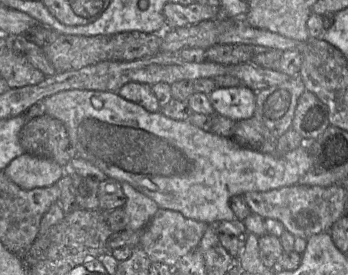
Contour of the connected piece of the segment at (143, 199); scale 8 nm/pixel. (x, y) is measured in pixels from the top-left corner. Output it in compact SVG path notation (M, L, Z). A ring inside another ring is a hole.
M121 182L121 187L127 199L123 207L129 217L127 228L134 231L144 230L158 211L159 206L128 182Z

